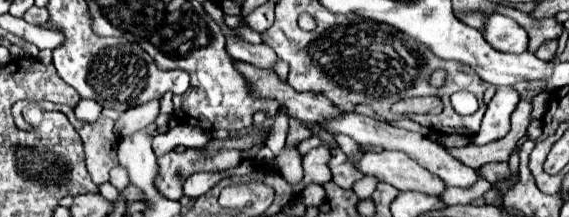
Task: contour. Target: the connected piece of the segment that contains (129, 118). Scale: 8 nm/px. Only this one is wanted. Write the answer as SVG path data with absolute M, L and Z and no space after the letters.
M152 99L148 103L142 103L142 105L136 105L136 107L130 107L128 111L124 111L116 125L114 125L114 131L118 137L126 137L126 135L132 135L134 131L138 131L140 127L146 127L150 125L160 113L160 99Z

